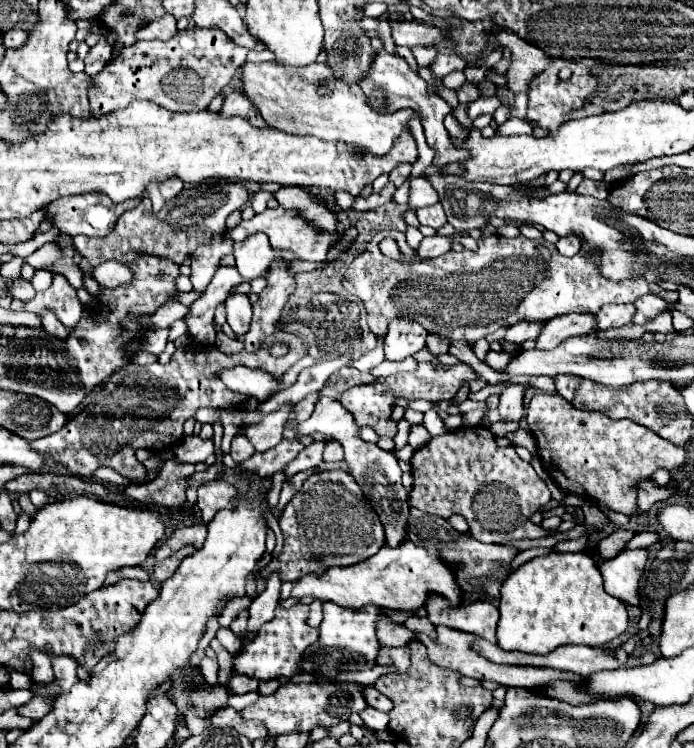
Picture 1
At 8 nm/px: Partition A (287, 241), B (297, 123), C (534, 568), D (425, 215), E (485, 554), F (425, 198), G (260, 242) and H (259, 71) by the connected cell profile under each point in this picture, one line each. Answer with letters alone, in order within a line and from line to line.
A
B H
C
D
E
F
G

